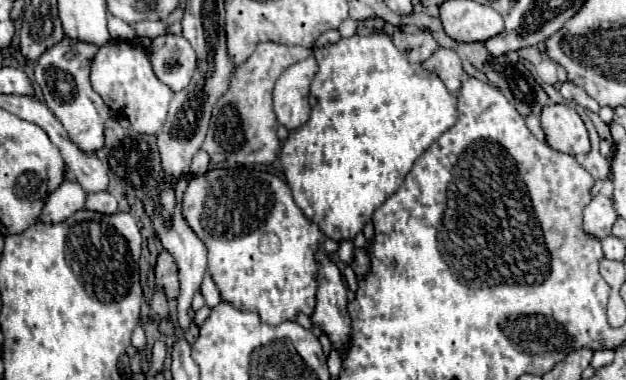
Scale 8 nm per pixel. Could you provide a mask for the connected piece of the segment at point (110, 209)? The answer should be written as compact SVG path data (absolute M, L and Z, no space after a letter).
M109 192L89 194L85 208L93 210L93 212L101 212L101 214L113 214L113 212L117 212L117 200Z

